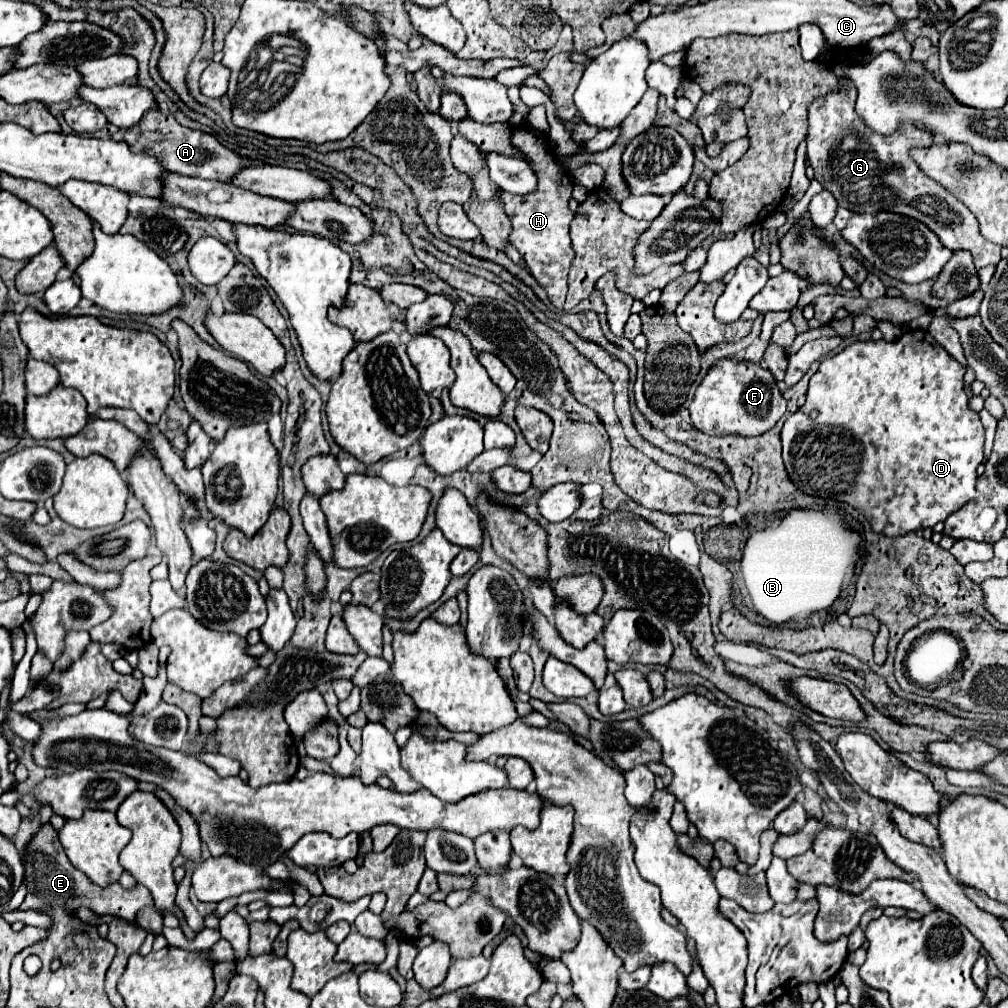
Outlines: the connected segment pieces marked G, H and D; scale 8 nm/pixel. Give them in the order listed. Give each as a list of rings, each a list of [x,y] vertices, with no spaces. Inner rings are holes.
[[[848,83],[838,95],[820,97],[808,109],[808,159],[812,161],[816,179],[836,197],[838,205],[856,213],[892,211],[908,215],[926,223],[944,247],[952,251],[970,251],[976,269],[998,265],[1000,245],[994,245],[980,235],[976,215],[940,183],[926,177],[910,159],[908,151],[912,147],[930,147],[932,135],[914,129],[912,125],[902,125],[900,131],[888,137],[864,129],[862,119],[854,111],[854,101],[856,89]],[[850,135],[858,135],[858,145],[844,147],[842,141]]]
[[[528,125],[520,127],[518,131],[512,133],[512,143],[526,157],[534,161],[532,169],[538,175],[538,189],[528,195],[502,193],[506,215],[512,221],[512,241],[510,243],[524,257],[530,273],[548,291],[552,305],[560,311],[566,299],[566,277],[570,271],[570,263],[574,261],[574,249],[572,249],[572,239],[570,239],[570,221],[574,213],[568,209],[574,183],[572,183],[570,173],[564,167],[554,163],[550,145],[544,143],[542,135],[536,129]]]
[[[914,329],[898,337],[896,341],[856,341],[848,345],[834,357],[826,357],[818,371],[810,377],[806,403],[786,419],[782,427],[782,449],[784,449],[784,465],[790,475],[790,481],[804,493],[822,497],[822,499],[836,499],[842,503],[852,505],[854,509],[862,511],[876,533],[884,533],[888,537],[906,535],[908,531],[918,531],[926,527],[934,527],[938,521],[946,521],[946,517],[966,505],[970,499],[976,499],[976,469],[984,459],[984,427],[980,423],[980,415],[968,407],[968,395],[964,391],[964,367],[956,365],[956,361],[940,347],[936,341],[928,341],[926,331]],[[908,467],[908,475],[904,479],[896,479],[896,473]]]

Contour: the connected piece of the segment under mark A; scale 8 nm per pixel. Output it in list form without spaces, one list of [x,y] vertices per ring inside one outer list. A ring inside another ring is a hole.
[[[150,109],[142,121],[136,127],[130,127],[124,135],[124,141],[132,147],[132,151],[148,151],[160,157],[164,161],[162,165],[170,169],[172,173],[188,175],[188,177],[200,177],[210,181],[222,181],[230,183],[240,169],[248,167],[248,159],[240,153],[224,147],[214,135],[204,131],[194,131],[184,125],[180,125],[172,115],[162,113],[160,109]]]

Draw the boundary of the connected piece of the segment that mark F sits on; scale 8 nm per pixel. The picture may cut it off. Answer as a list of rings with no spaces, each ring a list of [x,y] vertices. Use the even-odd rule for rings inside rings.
[[[722,357],[708,369],[690,403],[692,423],[710,435],[762,435],[772,429],[784,413],[786,399],[782,397],[774,375],[754,361],[734,361],[732,357]]]

